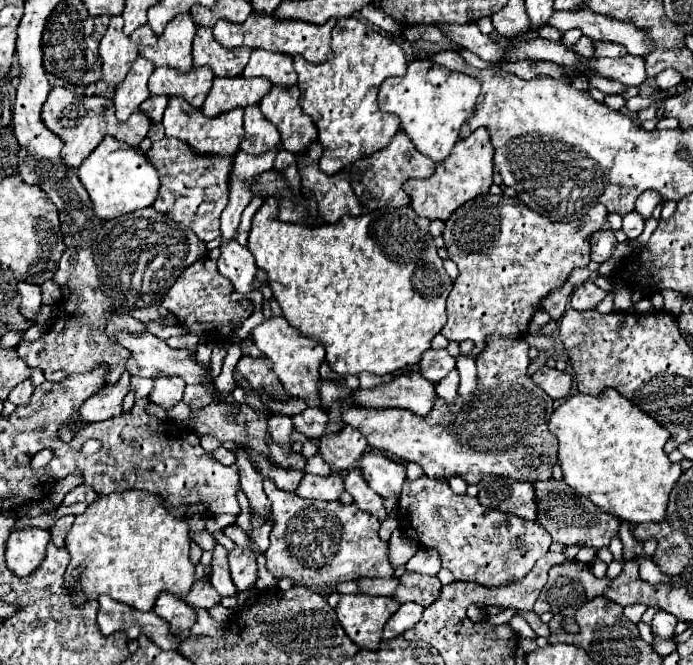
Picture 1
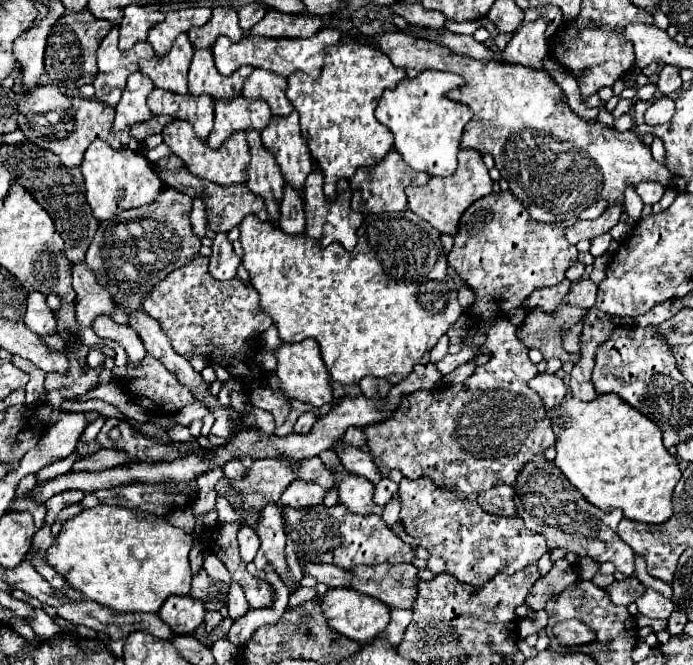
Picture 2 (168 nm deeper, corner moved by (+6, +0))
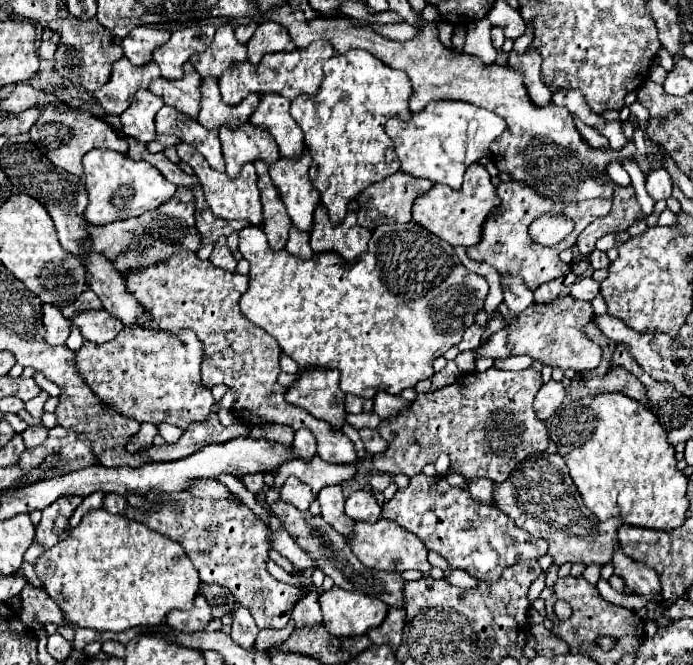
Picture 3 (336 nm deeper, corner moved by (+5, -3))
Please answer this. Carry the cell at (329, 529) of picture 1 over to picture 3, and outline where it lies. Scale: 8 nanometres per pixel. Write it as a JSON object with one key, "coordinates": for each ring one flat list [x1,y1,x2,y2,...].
{"coordinates":[[380,517,376,523,362,523,356,521,354,523,354,533,350,537,344,537,346,545,352,549,352,553,366,563,366,567,370,569,378,569,378,571,406,571,406,569,420,569,424,573,428,573,432,569,432,565,428,563,426,555,428,549,424,547,424,543,412,535,410,531,404,531,398,523]]}

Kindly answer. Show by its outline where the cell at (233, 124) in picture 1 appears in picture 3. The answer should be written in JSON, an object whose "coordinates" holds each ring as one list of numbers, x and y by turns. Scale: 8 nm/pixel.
{"coordinates":[[178,143,176,145,176,151,178,151,178,157,182,161,186,161,194,173,198,175,200,179,200,187,204,191,204,197,212,209,212,213,216,217,224,217,224,219,244,219,252,225,260,225,262,223,262,207,260,207,260,191,256,187,256,171,254,171,254,165,252,163,246,163,246,167,242,167,242,175,238,175,238,179,230,179,226,173,220,173,220,171,214,171,208,167,206,159,202,159,202,155,198,151,194,151,194,147,190,147,188,143]]}

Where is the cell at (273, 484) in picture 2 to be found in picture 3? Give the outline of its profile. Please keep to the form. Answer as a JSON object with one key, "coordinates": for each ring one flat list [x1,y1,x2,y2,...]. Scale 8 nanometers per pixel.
{"coordinates":[[314,455,314,459,310,459,310,463,306,463,306,459,292,459,274,473,274,483,268,489,280,489,280,485,284,485,284,481,290,475,294,475,302,483,310,485,316,495,322,487,334,485,334,483,338,485,338,483,354,477,354,473,356,473,354,465,332,465,332,463,318,459,318,455]]}

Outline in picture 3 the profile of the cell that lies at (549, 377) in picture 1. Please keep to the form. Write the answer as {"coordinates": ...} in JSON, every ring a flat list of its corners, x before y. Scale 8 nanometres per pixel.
{"coordinates":[[548,381,540,387,538,395,534,397,534,411,538,415,538,419,546,421,556,409,558,405,562,403,564,399,564,385,558,383,558,381]]}

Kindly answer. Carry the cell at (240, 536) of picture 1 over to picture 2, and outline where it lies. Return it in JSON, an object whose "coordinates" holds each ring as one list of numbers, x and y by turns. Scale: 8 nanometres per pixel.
{"coordinates":[[241,528,239,530,239,548,241,548,241,558,245,560,245,562,251,562,253,558,255,558,255,554,257,554,257,550,259,550,259,538,257,538,257,534,251,530,251,528]]}

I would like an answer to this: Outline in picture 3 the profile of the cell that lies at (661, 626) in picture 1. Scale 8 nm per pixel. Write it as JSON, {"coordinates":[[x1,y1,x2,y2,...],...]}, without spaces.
{"coordinates":[[620,549,616,551,612,563,614,573,620,575,636,595,646,597,646,601,656,601,656,597,660,597,660,579,654,569,634,563,630,557,622,555]]}

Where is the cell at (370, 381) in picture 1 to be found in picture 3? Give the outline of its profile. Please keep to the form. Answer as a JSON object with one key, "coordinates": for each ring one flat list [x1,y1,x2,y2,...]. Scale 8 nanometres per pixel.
{"coordinates":[[378,393,374,397,374,411,380,415,380,417,390,417,402,409,406,409,410,403,408,401,402,401,400,397,396,395,390,395,390,393]]}

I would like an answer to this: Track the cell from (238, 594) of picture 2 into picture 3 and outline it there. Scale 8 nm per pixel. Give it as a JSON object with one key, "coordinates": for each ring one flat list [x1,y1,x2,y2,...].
{"coordinates":[[238,607,236,613,232,615,232,633,230,637,246,649,254,649,254,641,258,635,258,625,254,623,254,617,250,615,250,611,246,611,246,607]]}

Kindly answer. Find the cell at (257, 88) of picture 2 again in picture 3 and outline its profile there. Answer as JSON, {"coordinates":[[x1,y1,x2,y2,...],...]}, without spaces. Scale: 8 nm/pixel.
{"coordinates":[[260,95,250,123,272,133,282,157,296,157,304,147,302,129,290,117,290,99,282,99,282,95]]}

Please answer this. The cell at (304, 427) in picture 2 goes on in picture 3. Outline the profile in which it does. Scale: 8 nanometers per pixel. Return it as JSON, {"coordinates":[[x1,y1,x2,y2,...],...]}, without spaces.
{"coordinates":[[298,429,294,435,294,451,298,457,302,459,310,459,316,453,316,439,312,435,312,431,306,429]]}

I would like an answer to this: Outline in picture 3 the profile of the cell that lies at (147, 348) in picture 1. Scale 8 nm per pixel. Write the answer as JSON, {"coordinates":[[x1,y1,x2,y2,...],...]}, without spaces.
{"coordinates":[[104,309,84,311,76,317,72,317,72,321,80,327,82,337,92,343,106,343,106,341,114,339,120,331,124,331,124,325,118,319,114,319,112,315,108,315]]}

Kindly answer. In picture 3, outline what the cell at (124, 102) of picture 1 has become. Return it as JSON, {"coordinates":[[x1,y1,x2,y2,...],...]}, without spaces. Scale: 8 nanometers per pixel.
{"coordinates":[[138,91,138,95,134,95,134,103,130,103,130,107,120,115,122,133,142,143,154,141,154,115,162,105,162,99,158,99,158,95,152,95,152,91]]}

